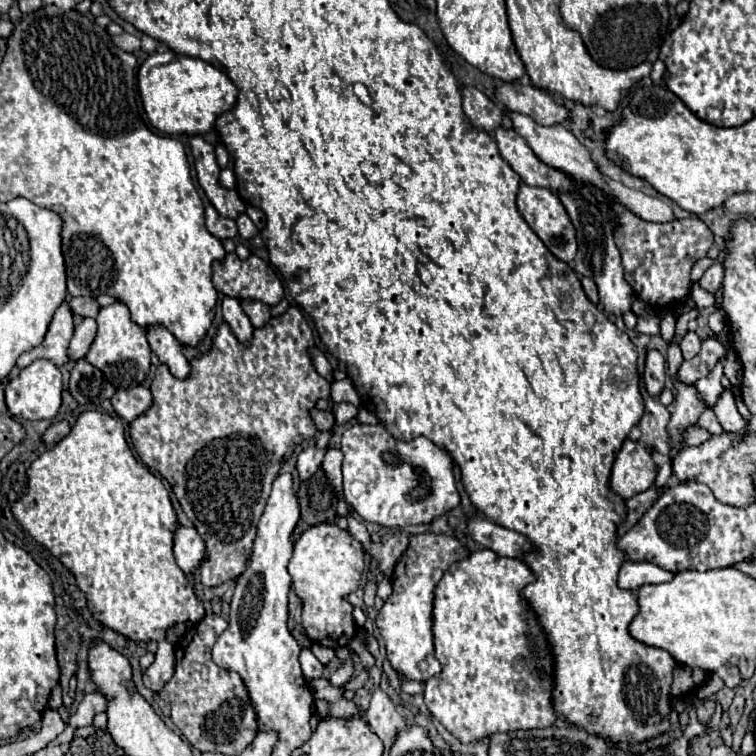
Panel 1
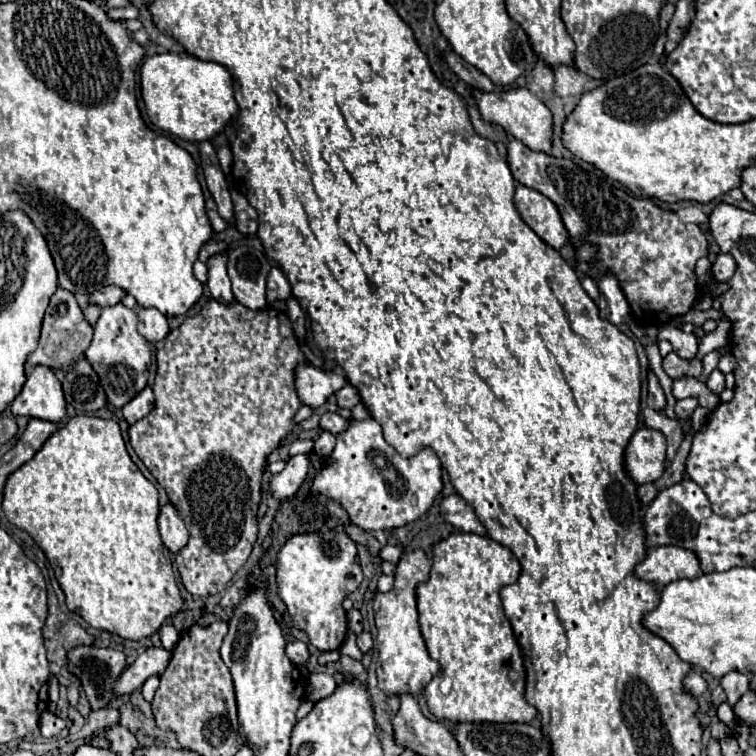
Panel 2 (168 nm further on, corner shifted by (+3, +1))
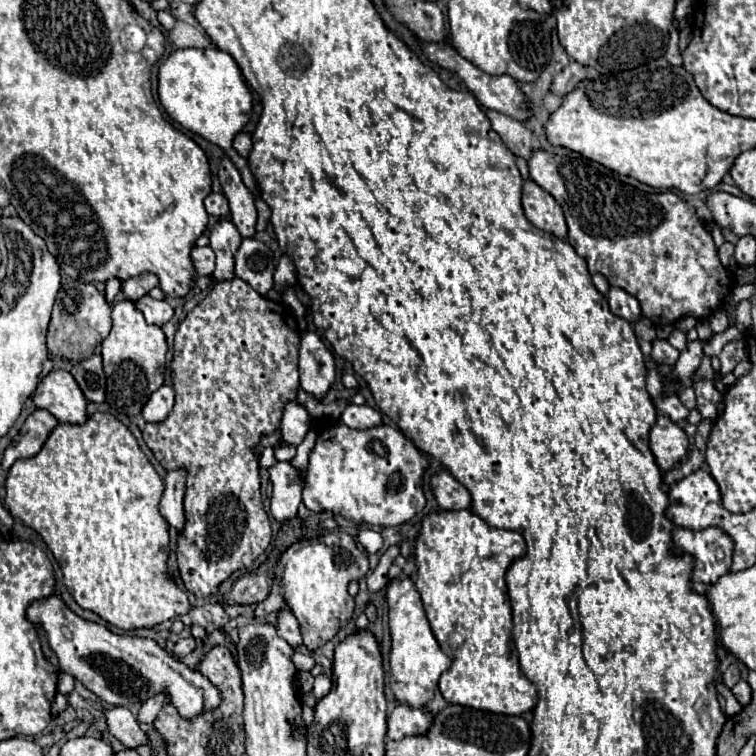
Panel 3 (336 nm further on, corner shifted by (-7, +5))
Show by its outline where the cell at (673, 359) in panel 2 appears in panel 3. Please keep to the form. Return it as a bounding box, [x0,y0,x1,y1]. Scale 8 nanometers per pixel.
[650,339,678,365]

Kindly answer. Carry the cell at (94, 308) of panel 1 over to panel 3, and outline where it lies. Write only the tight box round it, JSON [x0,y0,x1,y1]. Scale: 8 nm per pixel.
[122,273,158,301]

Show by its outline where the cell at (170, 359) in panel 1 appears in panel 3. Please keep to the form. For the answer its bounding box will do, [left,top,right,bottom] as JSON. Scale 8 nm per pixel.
[136,295,174,327]

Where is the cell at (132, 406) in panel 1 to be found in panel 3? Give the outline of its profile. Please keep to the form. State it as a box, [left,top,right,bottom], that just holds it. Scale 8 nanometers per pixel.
[142,385,174,423]

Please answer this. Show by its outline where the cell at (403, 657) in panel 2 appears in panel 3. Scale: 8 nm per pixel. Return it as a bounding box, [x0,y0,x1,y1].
[386,577,452,707]

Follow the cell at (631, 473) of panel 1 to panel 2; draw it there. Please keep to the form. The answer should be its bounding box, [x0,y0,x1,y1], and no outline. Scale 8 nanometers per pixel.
[624,429,666,485]

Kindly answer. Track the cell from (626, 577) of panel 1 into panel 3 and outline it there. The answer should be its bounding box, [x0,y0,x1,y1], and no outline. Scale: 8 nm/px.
[674,529,734,585]

